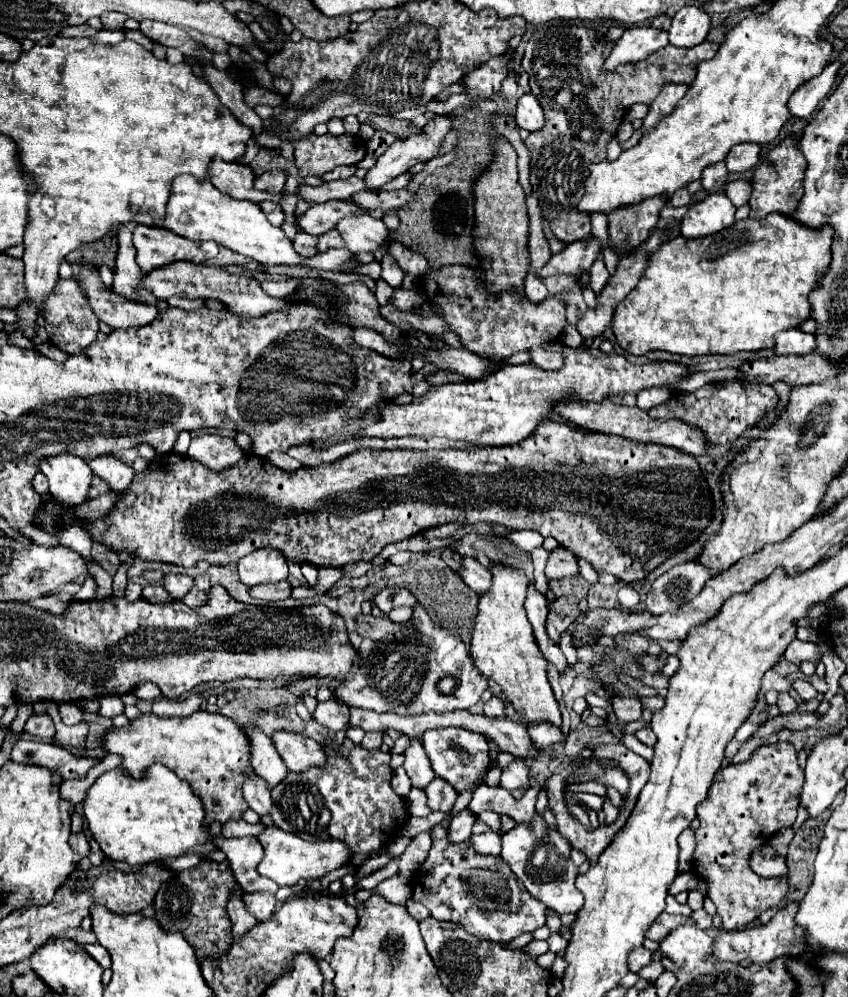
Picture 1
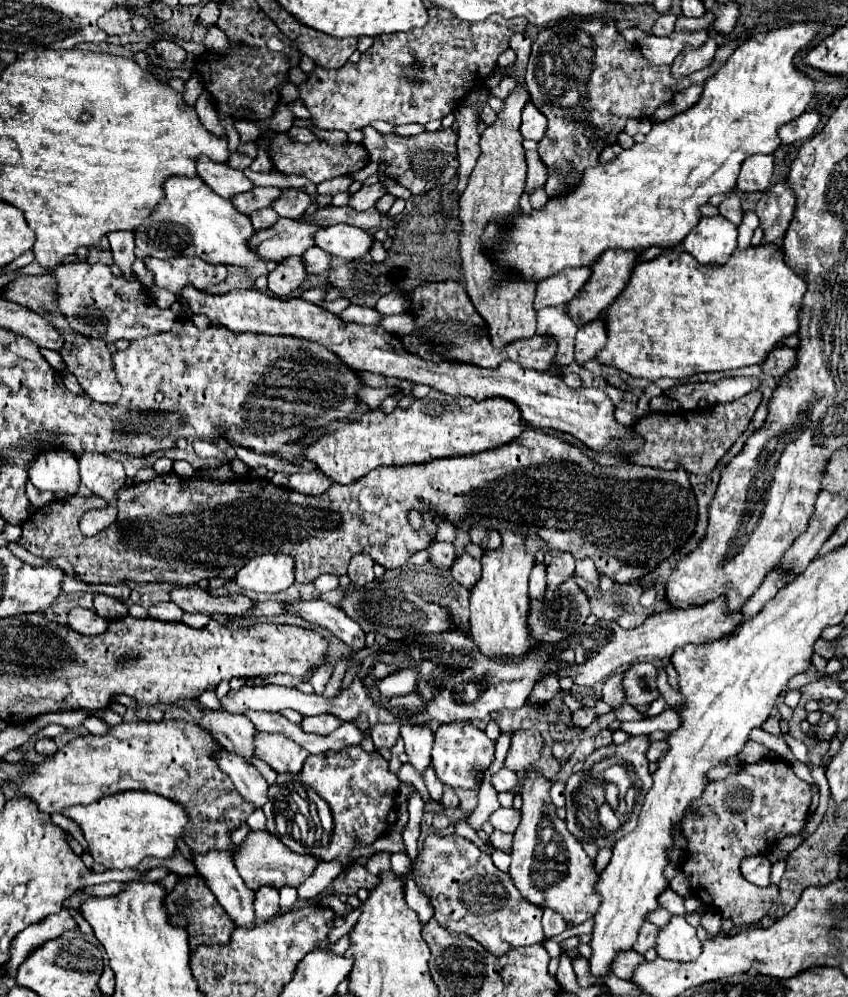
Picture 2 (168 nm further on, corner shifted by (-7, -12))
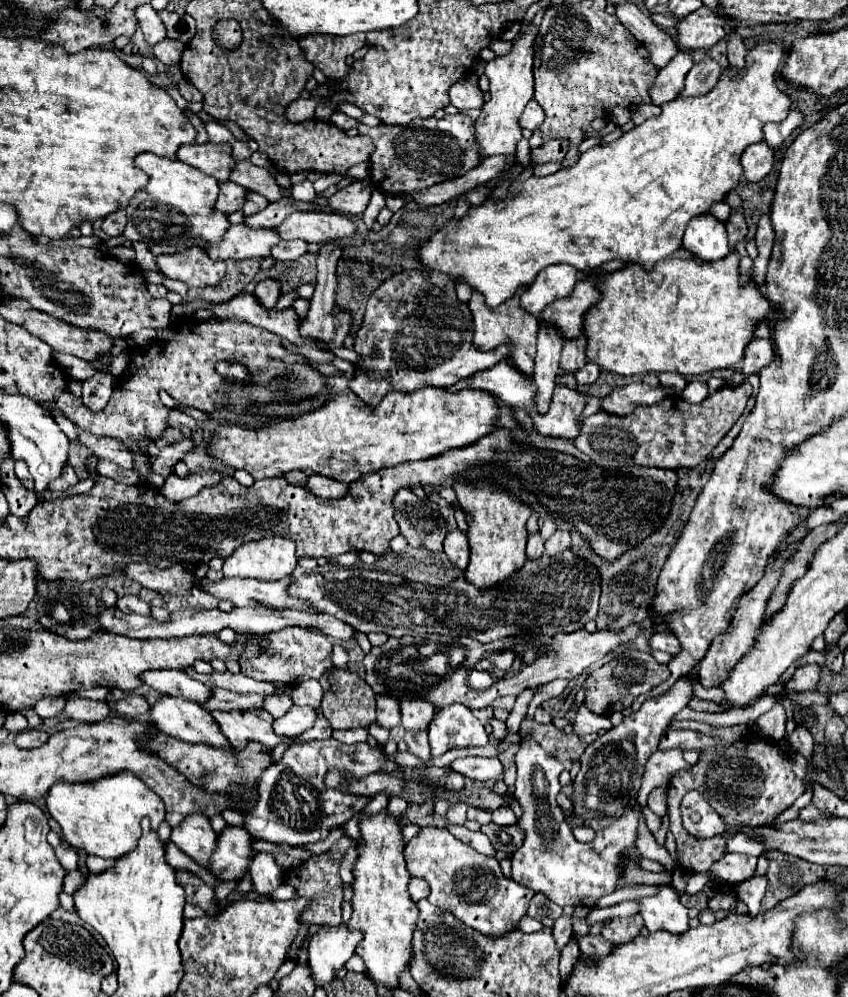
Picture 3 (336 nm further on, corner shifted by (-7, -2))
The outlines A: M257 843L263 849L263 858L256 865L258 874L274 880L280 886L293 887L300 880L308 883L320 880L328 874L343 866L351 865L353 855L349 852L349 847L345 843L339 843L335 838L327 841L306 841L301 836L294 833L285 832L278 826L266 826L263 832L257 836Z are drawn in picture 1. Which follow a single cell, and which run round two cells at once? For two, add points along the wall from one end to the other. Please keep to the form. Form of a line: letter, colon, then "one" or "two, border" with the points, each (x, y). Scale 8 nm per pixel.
A: one

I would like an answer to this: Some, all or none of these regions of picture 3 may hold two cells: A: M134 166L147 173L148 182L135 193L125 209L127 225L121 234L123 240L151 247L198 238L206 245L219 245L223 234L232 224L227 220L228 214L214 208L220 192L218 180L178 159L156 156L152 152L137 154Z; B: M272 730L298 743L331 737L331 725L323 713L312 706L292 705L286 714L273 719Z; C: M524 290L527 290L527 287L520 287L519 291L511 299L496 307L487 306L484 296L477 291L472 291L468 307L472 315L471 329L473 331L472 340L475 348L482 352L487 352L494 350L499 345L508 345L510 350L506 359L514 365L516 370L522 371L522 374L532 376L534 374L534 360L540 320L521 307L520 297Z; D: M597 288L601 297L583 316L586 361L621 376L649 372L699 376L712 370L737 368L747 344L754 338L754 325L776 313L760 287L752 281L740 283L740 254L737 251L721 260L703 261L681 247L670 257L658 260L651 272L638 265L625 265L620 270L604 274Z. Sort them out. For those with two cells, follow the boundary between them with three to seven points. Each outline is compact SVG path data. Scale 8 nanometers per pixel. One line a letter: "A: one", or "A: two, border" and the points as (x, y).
A: one
B: two, border (317, 711), (313, 724), (294, 740)
C: one
D: one

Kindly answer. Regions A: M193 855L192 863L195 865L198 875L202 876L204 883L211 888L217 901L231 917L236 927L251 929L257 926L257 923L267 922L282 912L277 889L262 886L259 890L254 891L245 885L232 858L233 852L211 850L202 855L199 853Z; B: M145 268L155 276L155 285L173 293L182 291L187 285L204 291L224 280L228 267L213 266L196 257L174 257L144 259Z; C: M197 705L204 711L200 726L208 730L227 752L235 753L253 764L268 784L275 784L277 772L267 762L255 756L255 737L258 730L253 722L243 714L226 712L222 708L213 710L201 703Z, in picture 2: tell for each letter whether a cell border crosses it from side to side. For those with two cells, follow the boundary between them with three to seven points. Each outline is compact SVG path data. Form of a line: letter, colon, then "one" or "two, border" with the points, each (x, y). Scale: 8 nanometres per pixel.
A: two, border (255, 891), (253, 909), (258, 922)
B: one
C: one

